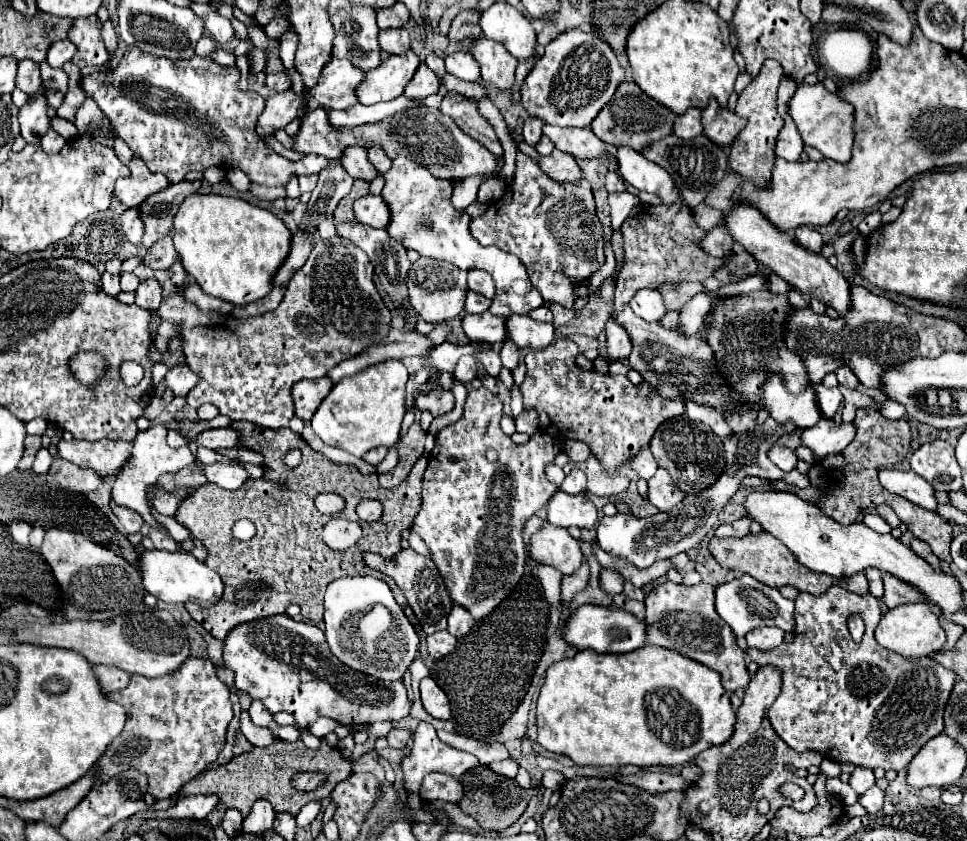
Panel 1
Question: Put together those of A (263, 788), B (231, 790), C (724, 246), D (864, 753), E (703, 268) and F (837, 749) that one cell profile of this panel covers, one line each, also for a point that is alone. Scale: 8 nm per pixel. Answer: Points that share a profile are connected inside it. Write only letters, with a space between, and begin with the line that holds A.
A B
C
D F
E

